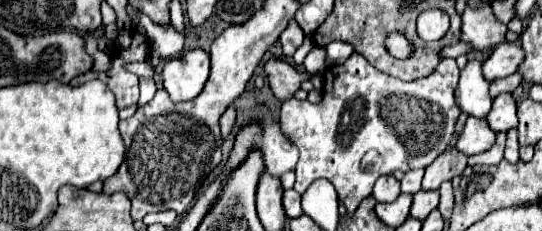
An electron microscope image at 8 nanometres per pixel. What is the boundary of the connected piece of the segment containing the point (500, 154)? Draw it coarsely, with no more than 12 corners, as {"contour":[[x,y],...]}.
{"contour":[[498,133],[494,147],[468,157],[468,165],[496,165],[504,159],[506,133]]}

